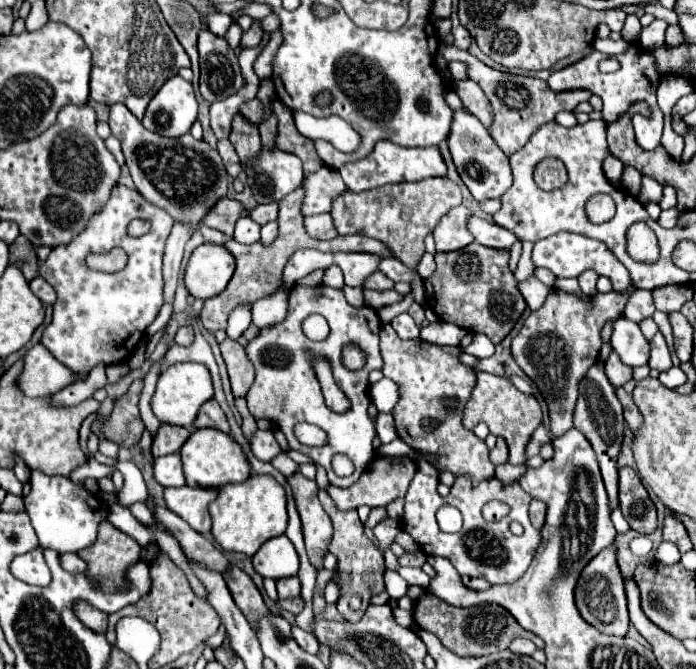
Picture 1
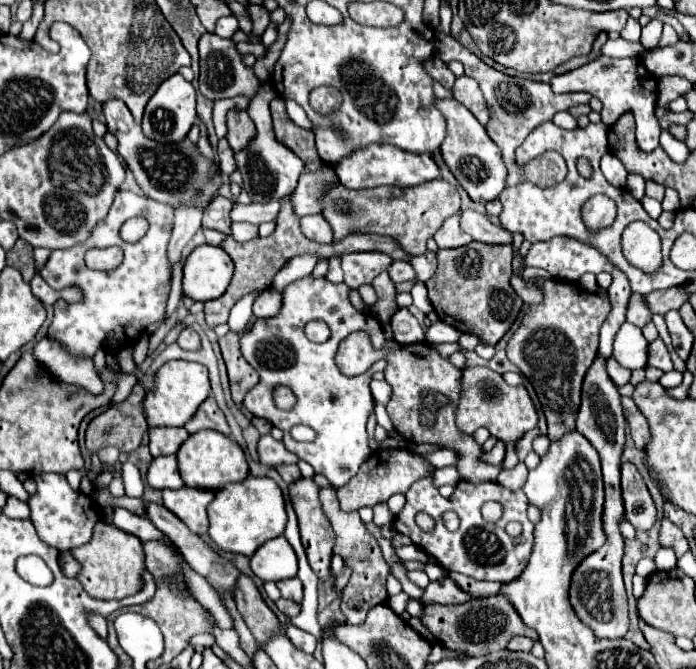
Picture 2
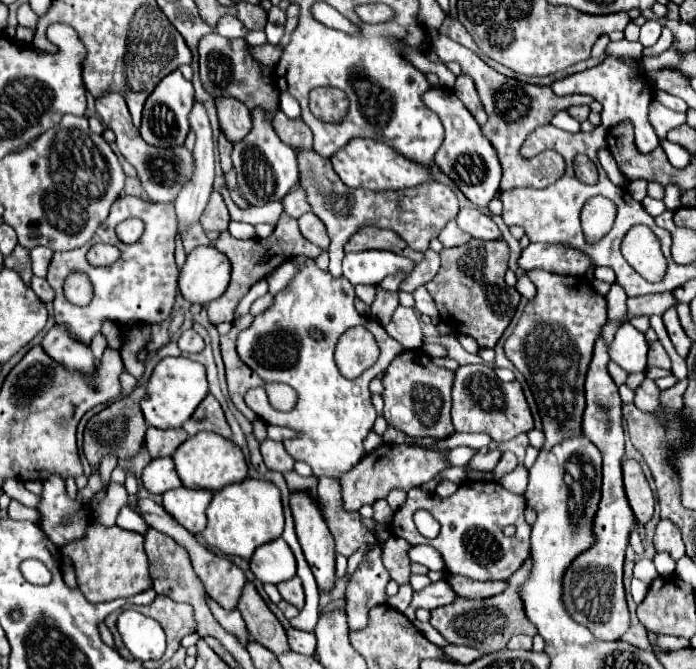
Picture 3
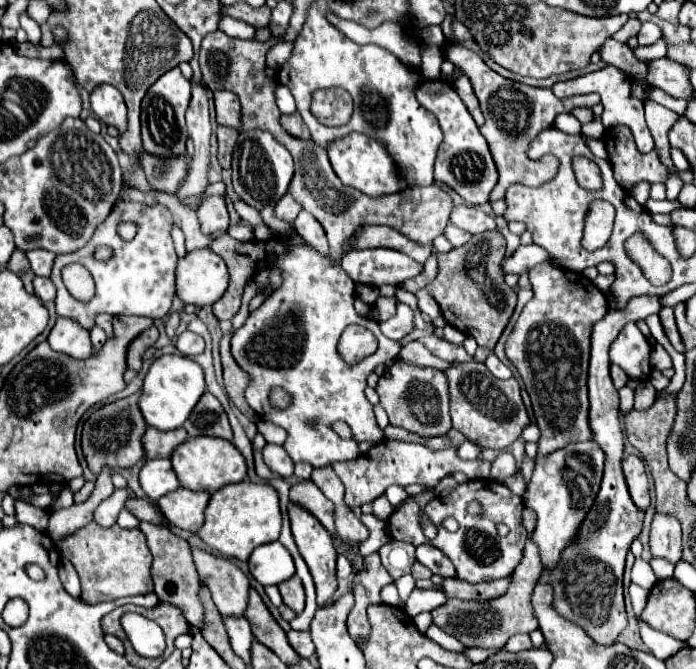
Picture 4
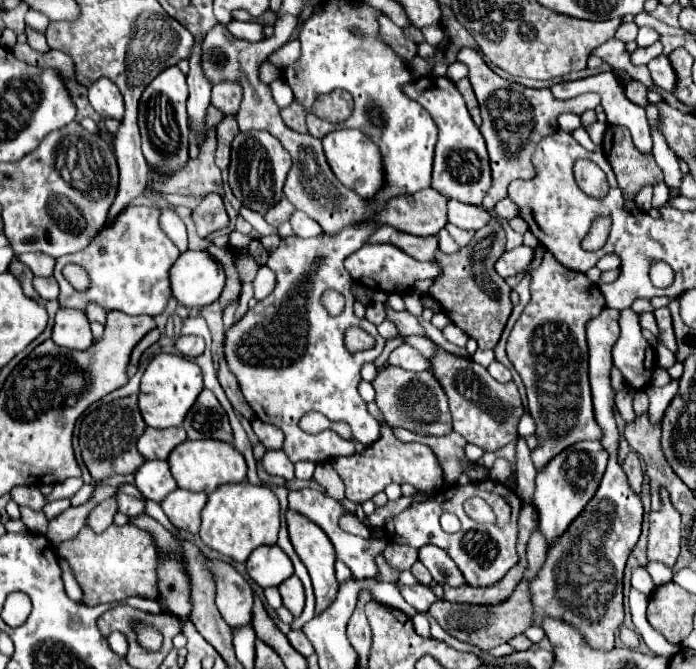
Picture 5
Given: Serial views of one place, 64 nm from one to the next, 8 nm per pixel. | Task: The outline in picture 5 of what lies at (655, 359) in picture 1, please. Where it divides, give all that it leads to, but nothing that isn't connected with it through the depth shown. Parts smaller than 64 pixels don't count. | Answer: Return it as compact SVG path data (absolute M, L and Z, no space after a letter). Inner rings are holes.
M660 344L660 346L656 348L656 364L658 364L658 366L664 366L664 368L670 368L674 362L676 362L676 356L674 356L666 346Z

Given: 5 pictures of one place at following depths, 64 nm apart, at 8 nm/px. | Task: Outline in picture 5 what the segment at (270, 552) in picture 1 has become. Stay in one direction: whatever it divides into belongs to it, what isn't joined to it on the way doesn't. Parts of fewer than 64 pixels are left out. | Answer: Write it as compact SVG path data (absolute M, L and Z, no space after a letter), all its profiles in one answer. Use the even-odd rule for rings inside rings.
M260 546L246 560L248 576L262 588L280 586L294 574L290 558L276 546Z

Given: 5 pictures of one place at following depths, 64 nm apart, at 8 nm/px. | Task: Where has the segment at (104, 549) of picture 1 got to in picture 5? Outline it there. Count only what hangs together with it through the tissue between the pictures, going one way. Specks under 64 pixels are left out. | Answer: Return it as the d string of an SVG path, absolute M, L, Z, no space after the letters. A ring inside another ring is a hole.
M132 524L110 526L104 534L94 534L88 526L84 526L78 536L70 542L62 542L56 548L58 556L64 558L74 578L78 580L84 592L84 604L96 606L104 602L120 602L130 596L158 600L158 546L150 532L140 530Z

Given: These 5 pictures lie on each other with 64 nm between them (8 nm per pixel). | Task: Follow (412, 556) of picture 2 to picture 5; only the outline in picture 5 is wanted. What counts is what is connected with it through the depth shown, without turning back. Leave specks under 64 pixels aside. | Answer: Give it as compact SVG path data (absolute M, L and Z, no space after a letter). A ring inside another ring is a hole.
M424 546L418 552L420 552L420 562L430 570L436 584L452 586L452 588L466 586L466 580L464 580L460 568L452 562L448 552L444 552L436 546Z

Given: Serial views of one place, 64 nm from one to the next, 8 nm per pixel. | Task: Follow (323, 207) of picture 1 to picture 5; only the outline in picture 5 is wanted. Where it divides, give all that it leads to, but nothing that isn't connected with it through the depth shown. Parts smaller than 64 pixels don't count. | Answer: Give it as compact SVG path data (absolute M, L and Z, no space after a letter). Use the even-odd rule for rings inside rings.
M282 198L274 208L270 208L266 214L264 214L264 220L268 222L268 224L272 224L272 226L280 226L280 224L284 224L286 220L288 220L288 216L294 212L294 208L292 208L292 204L286 200L286 198Z

